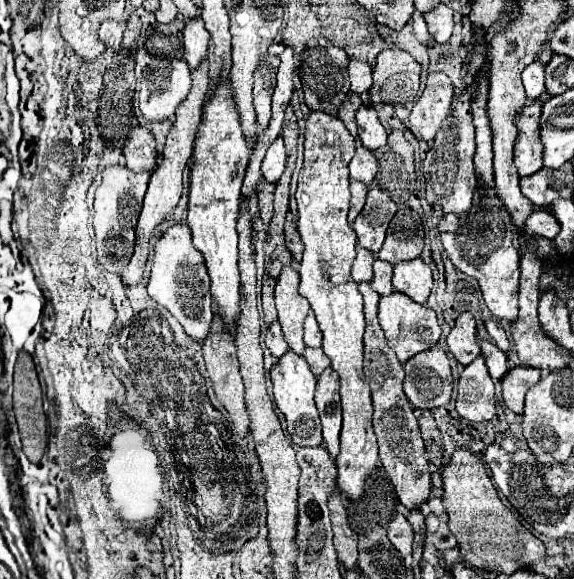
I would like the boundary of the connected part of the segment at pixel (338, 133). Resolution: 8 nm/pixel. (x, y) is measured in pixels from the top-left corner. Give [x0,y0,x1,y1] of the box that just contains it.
[298,112,378,500]

